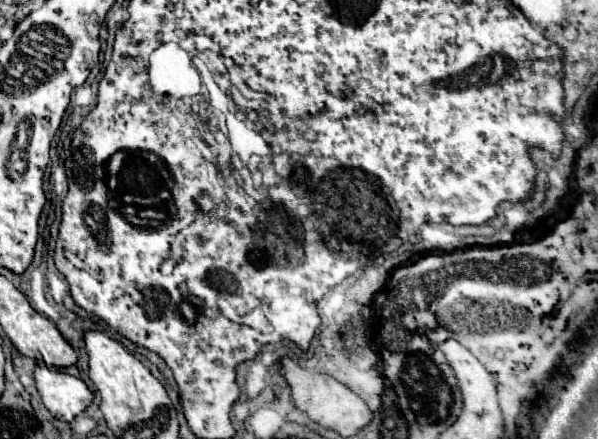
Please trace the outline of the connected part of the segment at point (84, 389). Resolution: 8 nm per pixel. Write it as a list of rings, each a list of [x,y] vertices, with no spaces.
[[[37,365],[35,381],[41,401],[51,411],[51,415],[61,421],[71,421],[83,413],[95,397],[95,393],[81,379],[51,371],[45,365]]]

